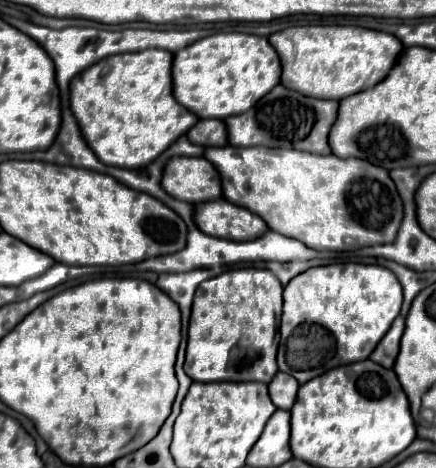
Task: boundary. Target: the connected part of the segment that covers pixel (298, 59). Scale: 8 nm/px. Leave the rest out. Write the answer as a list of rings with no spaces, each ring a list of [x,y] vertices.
[[[353,25],[287,27],[267,37],[281,59],[281,85],[319,99],[343,99],[377,85],[395,65],[403,45],[397,37]]]

